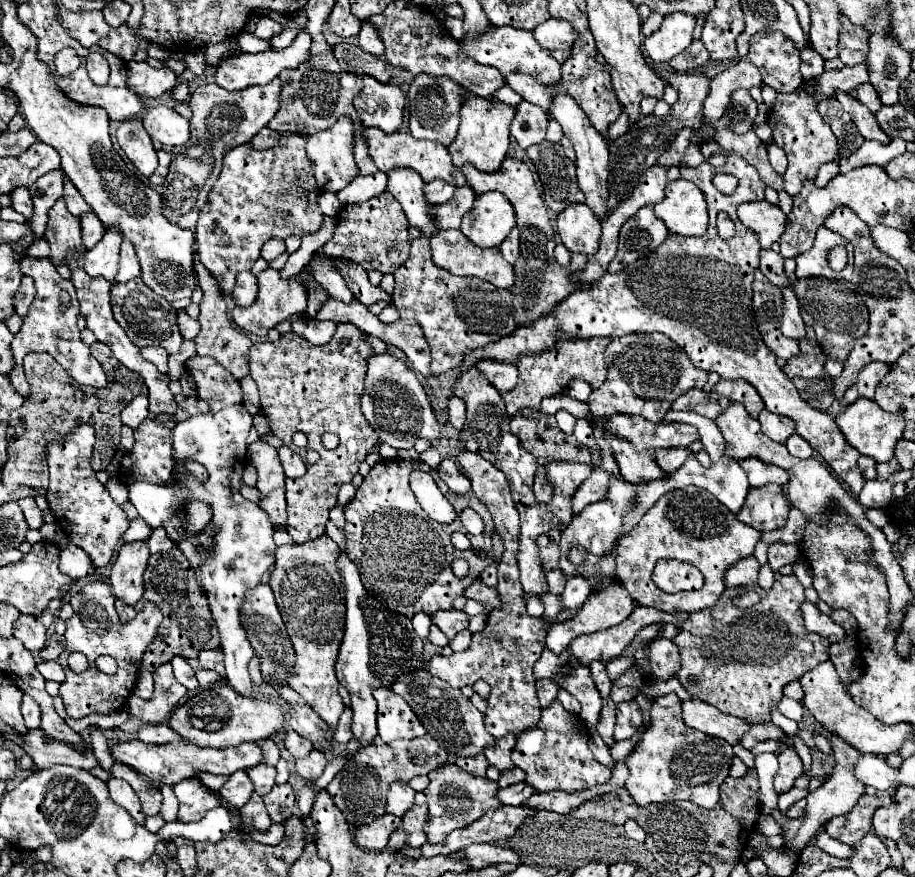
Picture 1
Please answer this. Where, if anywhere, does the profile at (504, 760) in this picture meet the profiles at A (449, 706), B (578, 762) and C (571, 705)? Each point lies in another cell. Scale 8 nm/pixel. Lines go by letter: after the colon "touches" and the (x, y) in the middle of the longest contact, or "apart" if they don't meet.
A: touches (489, 745)
B: touches (511, 752)
C: apart

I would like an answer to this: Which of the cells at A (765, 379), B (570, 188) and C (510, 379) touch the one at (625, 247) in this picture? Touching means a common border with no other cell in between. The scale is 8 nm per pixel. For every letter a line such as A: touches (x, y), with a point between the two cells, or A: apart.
A: touches (640, 258)
B: apart
C: apart

